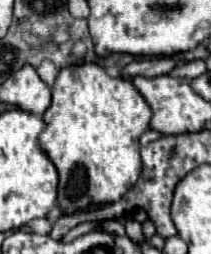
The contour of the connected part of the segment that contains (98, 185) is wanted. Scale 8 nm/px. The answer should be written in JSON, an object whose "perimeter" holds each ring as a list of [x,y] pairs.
{"perimeter":[[[82,63],[60,69],[52,87],[52,103],[44,113],[46,129],[40,133],[40,147],[58,169],[58,205],[64,213],[86,209],[92,203],[118,201],[128,189],[134,187],[142,171],[138,153],[140,135],[150,127],[152,109],[138,93],[130,79],[112,79],[98,63]]]}

